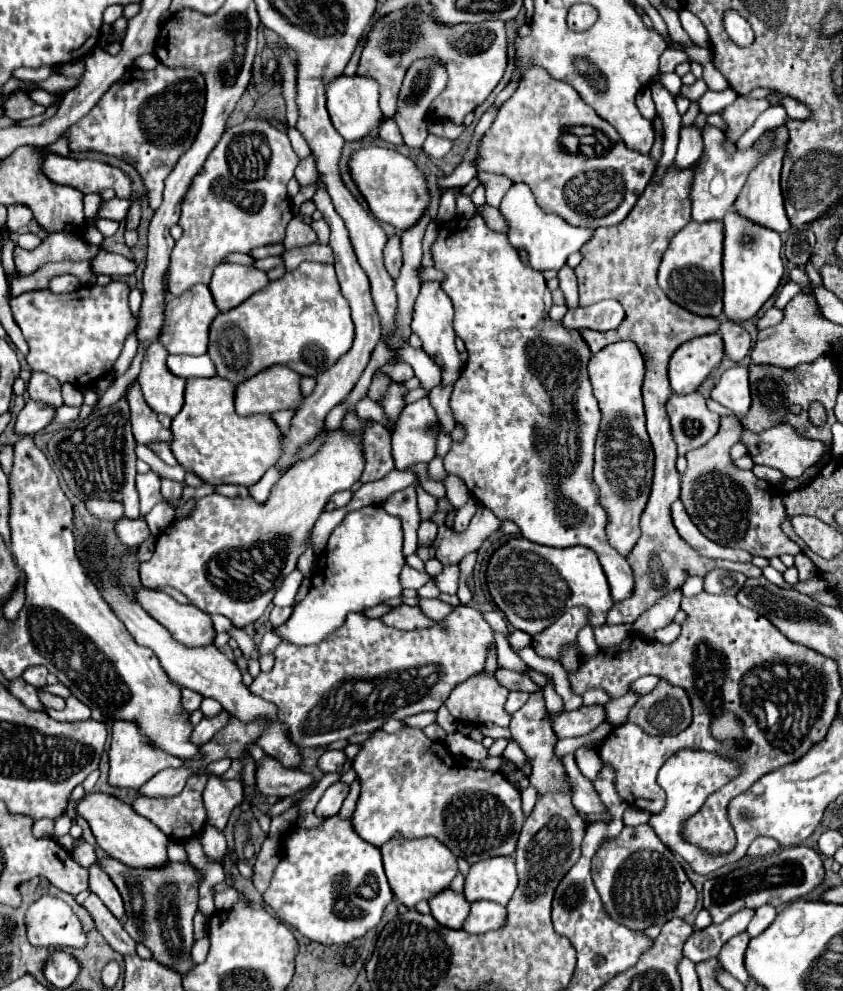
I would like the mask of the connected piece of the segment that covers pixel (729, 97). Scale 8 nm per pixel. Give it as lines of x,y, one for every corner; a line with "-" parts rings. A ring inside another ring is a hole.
726,88
722,92
708,90
708,94
704,94
704,98
700,98
700,100
696,100
696,104
698,104
700,112
714,114
714,112
720,112
724,106
732,104
736,98
738,98
738,94
732,88

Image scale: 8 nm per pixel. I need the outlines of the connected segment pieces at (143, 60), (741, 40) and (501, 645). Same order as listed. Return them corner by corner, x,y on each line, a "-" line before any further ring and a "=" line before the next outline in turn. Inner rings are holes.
144,54
134,61
134,66
142,70
153,70
159,64
159,60
154,54
=
727,11
728,30
730,38
738,46
750,46
754,42
754,32
752,26
748,24
746,18
742,18
736,11
=
494,632
496,636
496,644
498,644
498,664
502,668
508,668
508,670
516,670
516,672
524,672
526,670
526,664
512,652
508,640
504,640
502,634

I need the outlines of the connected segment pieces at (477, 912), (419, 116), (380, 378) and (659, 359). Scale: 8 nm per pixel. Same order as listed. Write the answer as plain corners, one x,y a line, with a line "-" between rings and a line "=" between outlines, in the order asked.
480,900
472,904
472,912
468,922
464,922
464,930
470,934
486,934
492,930
500,930
506,926
508,910
502,904
=
436,58
432,60
416,60
410,68
408,68
408,74
404,78
404,84
402,84
402,90
400,90
400,98
398,98
398,112
396,112
396,124
400,126
400,132
404,136
404,144
410,146
410,148
422,148
426,136
428,136
428,120
426,118
426,112
428,112
428,106
432,104
432,100
436,98
436,94
440,94
440,90
444,90
444,84
446,84
446,70
444,66
440,66
440,62
436,62
=
377,370
376,373
374,373
372,383
367,392
369,398
379,404
380,400
384,398
384,394
386,394
386,390
391,381
391,378
381,373
380,370
=
672,164
660,184
650,182
648,190
640,196
634,210
628,214
628,218
624,218
624,222
610,226
610,228
598,228
594,232
594,236
580,248
582,262
576,266
580,306
594,304
604,298
614,298
622,304
626,312
626,318
616,330
594,332
587,328
579,329
582,338
588,342
590,350
596,354
600,348
614,344
618,340
632,340
644,354
646,380
642,386
642,394
644,394
644,408
646,408
646,430
652,440
654,454
656,454
652,492
640,516
642,536
636,542
636,546
630,550
630,554
626,556
634,570
636,588
628,600
614,604
614,608
608,612
608,620
606,620
608,624
636,622
636,618
644,614
644,610
648,610
648,606
652,606
656,598
662,598
664,594
668,594
668,590
682,586
690,574
702,576
702,574
708,574
708,570
720,566
726,570
742,572
746,578
762,576
762,568
756,568
750,562
742,564
742,562
730,562
730,560
718,560
718,558
714,560
714,558
700,556
692,546
688,546
686,540
680,538
670,518
670,506
674,500
680,498
680,474
676,470
676,444
672,440
668,414
664,410
664,404
672,394
672,388
668,382
668,360
680,344
696,336
718,332
718,326
720,326
718,318
698,316
676,306
660,290
658,280
656,280
658,264
670,244
670,238
692,220
690,202
688,202
690,182
692,182
692,168
676,170

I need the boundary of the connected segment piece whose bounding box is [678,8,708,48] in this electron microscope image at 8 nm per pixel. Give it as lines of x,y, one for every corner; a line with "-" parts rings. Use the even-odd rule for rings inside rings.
682,8
678,14
680,14
682,28
688,32
688,36
692,38
692,42
696,42
698,46
708,48
708,32
704,30
702,22
690,10
686,10
686,8

